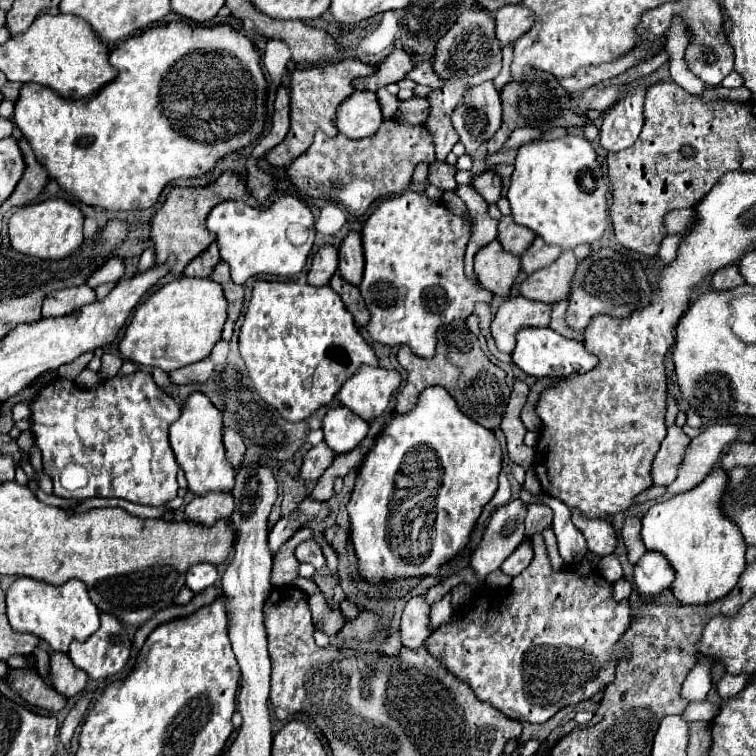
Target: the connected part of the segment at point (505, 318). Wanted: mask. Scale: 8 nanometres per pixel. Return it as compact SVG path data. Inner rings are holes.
M522 296L508 298L500 304L492 320L492 336L500 352L512 354L516 346L516 332L524 326L548 326L550 324L550 304L534 302Z

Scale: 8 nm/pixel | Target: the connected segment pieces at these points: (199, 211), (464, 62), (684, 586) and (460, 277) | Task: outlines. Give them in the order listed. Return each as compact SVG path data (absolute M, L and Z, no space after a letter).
M232 172L222 174L216 182L204 186L204 188L172 188L170 194L166 196L166 202L162 204L162 208L150 218L150 234L152 234L152 242L154 242L154 252L156 252L156 266L158 264L166 264L170 256L174 256L174 264L170 268L172 276L180 276L182 270L186 268L186 264L190 260L194 260L200 252L204 252L212 242L214 242L214 234L206 230L204 220L210 212L210 208L214 208L216 204L224 202L224 200L244 200L246 204L254 204L256 200L246 194L246 184Z
M480 8L462 12L458 16L458 22L436 42L432 68L436 76L442 80L442 88L432 90L426 98L430 104L430 112L424 126L430 130L434 138L438 162L444 162L446 154L458 142L458 132L450 122L454 108L458 106L458 102L462 102L468 88L474 88L486 80L494 80L500 72L500 62L502 62L502 54L500 54L500 42L494 34L494 18Z
M716 468L696 488L678 494L666 502L654 504L642 518L640 538L648 550L662 552L676 570L672 592L682 604L708 604L718 598L724 598L736 586L742 570L746 568L744 562L746 542L742 542L742 534L738 534L738 528L734 528L734 524L726 520L726 516L722 514L722 494L726 494L726 486L728 486L728 472L724 468Z
M404 192L400 196L384 200L366 220L362 228L364 246L364 276L358 284L360 294L370 310L370 322L366 326L372 340L380 344L408 344L414 354L432 358L436 348L436 330L454 318L468 318L476 302L490 302L492 292L482 286L474 286L464 276L464 250L470 238L466 222L452 216L440 202L430 200L424 192Z

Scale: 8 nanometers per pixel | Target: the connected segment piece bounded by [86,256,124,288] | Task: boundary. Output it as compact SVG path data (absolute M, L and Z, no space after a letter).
M108 258L100 270L94 270L94 274L90 274L90 278L86 280L86 286L90 288L96 288L100 284L106 284L106 282L118 282L124 274L124 264L120 258Z

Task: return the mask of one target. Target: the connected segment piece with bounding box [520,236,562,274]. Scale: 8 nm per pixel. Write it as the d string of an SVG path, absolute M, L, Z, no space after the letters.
M534 238L534 242L528 246L528 250L524 250L524 254L520 256L522 260L522 268L526 274L532 274L548 264L552 264L558 256L560 256L560 248L552 248L546 242L542 242L542 238Z

